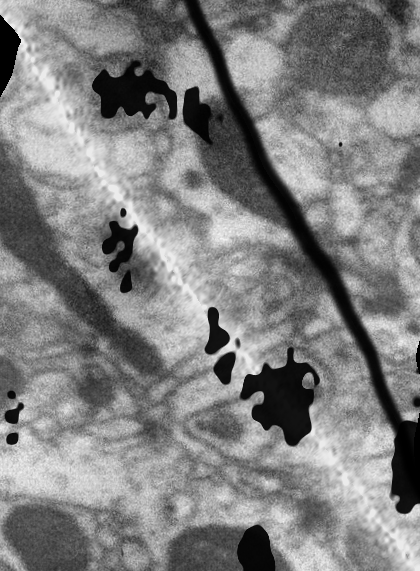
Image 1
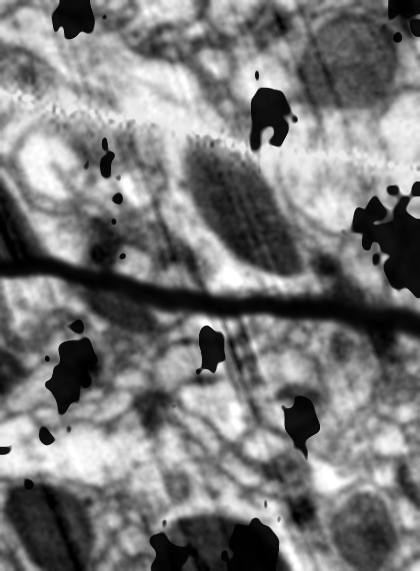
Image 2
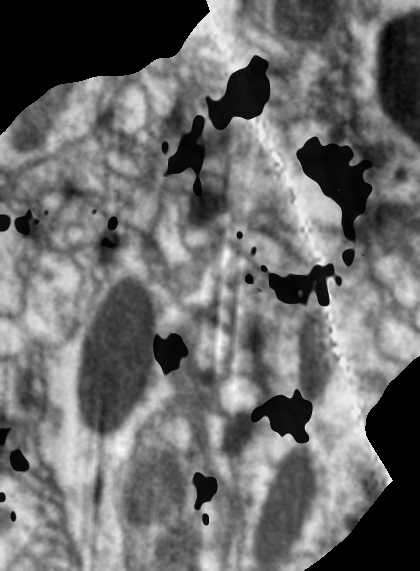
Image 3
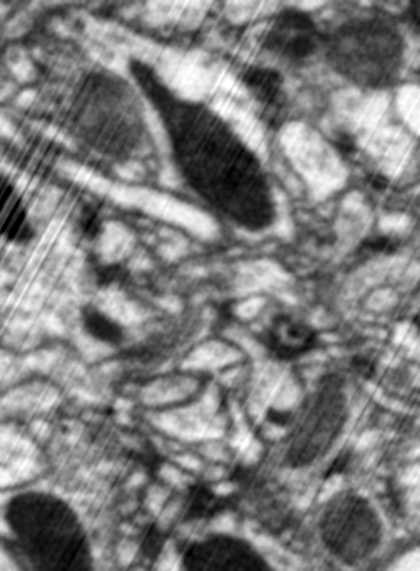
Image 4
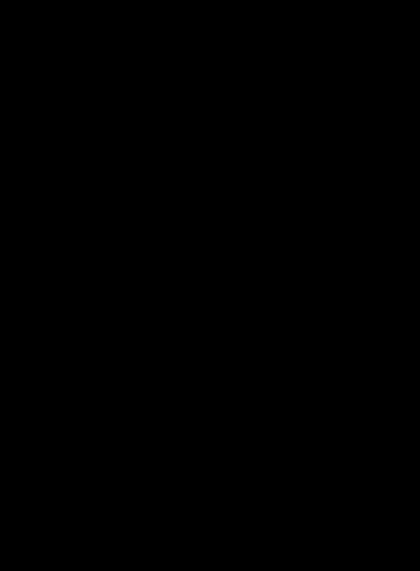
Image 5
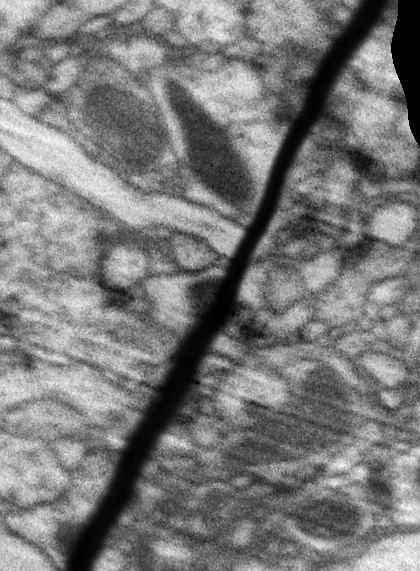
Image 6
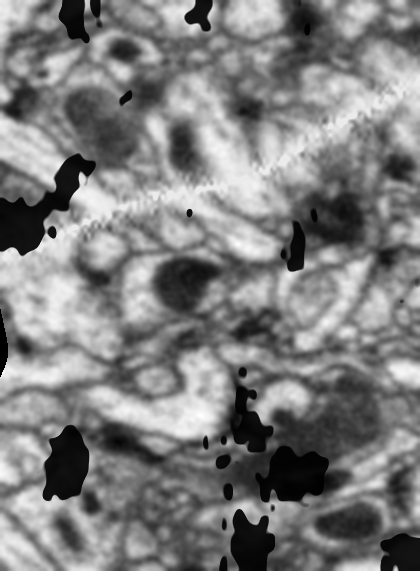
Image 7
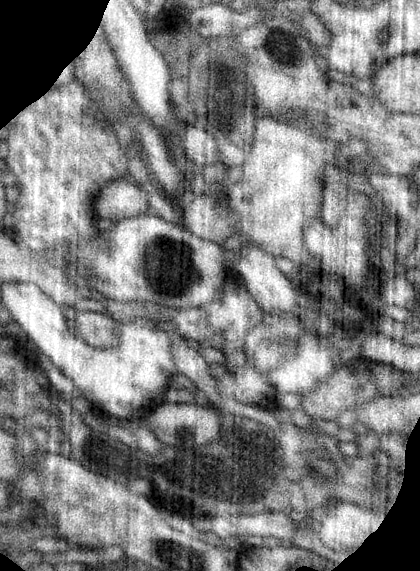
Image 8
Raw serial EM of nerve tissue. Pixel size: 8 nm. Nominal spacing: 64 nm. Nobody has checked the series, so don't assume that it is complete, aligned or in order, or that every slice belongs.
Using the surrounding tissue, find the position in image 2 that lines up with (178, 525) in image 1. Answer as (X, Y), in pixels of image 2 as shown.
(172, 507)

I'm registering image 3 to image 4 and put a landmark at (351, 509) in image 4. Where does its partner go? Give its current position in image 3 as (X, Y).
(288, 24)

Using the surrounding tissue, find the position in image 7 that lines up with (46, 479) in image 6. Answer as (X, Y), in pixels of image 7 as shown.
(31, 460)

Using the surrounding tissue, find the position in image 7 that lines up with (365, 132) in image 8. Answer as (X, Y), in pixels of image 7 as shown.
(245, 77)

